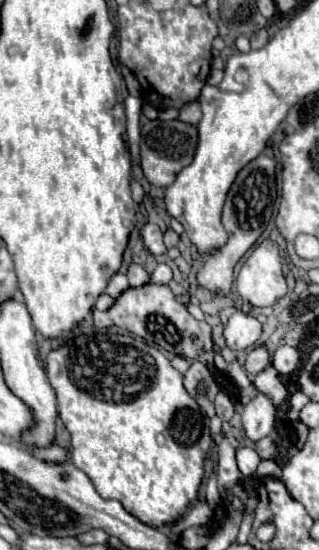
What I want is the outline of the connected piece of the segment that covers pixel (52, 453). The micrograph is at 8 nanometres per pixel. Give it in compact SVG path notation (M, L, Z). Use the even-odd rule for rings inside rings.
M51 445L47 449L33 449L33 455L43 459L43 461L65 461L67 453L59 445Z

